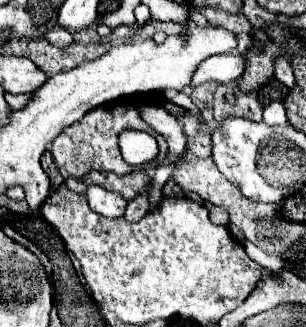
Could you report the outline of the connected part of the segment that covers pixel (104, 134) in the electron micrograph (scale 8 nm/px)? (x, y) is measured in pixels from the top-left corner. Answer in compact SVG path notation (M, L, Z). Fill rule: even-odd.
M120 104L120 112L118 108L96 108L92 112L88 112L80 122L64 128L64 132L60 132L60 136L56 136L56 140L52 142L52 156L56 166L60 168L60 172L66 170L68 176L72 178L84 178L90 170L98 170L98 172L114 172L118 176L130 174L138 168L128 166L116 146L116 136L118 132L126 130L126 128L134 128L134 130L142 130L152 134L152 128L142 120L140 116L140 106L138 104Z

